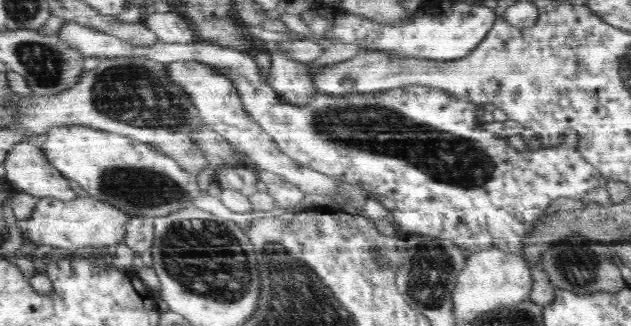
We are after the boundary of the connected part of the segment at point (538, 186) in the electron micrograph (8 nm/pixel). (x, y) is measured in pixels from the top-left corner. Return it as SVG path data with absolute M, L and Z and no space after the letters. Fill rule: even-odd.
M64 21L62 27L57 32L58 37L66 42L66 45L70 47L75 47L84 56L96 56L100 59L111 58L111 57L146 57L152 59L156 62L163 64L169 64L173 61L198 61L200 63L211 65L213 69L217 69L221 75L226 78L230 78L242 98L242 103L244 104L245 110L251 115L254 121L260 124L260 127L272 136L272 139L278 144L280 151L288 155L289 158L294 159L301 166L314 169L314 171L319 171L328 177L332 177L338 183L350 183L351 185L359 186L360 189L364 191L366 196L377 195L380 196L382 200L386 201L391 205L391 215L393 216L393 224L398 229L398 233L406 233L406 236L412 234L424 234L432 236L433 238L447 239L456 244L460 250L465 251L465 253L472 253L477 251L482 251L488 249L489 247L498 248L505 252L510 252L513 254L521 255L522 249L524 249L524 244L522 239L527 236L528 233L532 233L536 223L538 223L541 218L546 215L545 211L548 206L551 205L555 199L558 198L572 198L572 199L582 199L586 202L587 193L590 190L594 190L597 187L606 188L606 178L592 164L586 162L582 154L576 148L576 143L578 143L578 137L574 135L574 131L570 131L572 135L572 149L570 145L568 147L556 146L556 147L546 147L542 145L538 151L518 151L518 149L510 146L503 138L500 138L498 134L492 132L487 132L483 128L483 124L476 118L476 111L479 110L479 106L472 103L467 97L455 97L448 93L436 92L435 89L429 88L428 86L422 85L412 85L404 86L403 88L394 88L391 90L368 92L366 94L361 93L350 93L350 94L325 94L316 93L311 97L311 101L305 103L304 106L296 106L290 102L286 102L286 98L280 98L280 94L276 94L272 90L272 86L268 84L268 81L262 78L260 75L260 69L254 60L253 55L248 53L238 51L234 48L222 47L211 42L200 41L195 44L181 44L181 43L164 43L163 41L156 41L152 47L134 47L130 45L127 41L120 39L116 36L111 36L105 34L100 30L94 28L88 28L82 26L74 21Z

